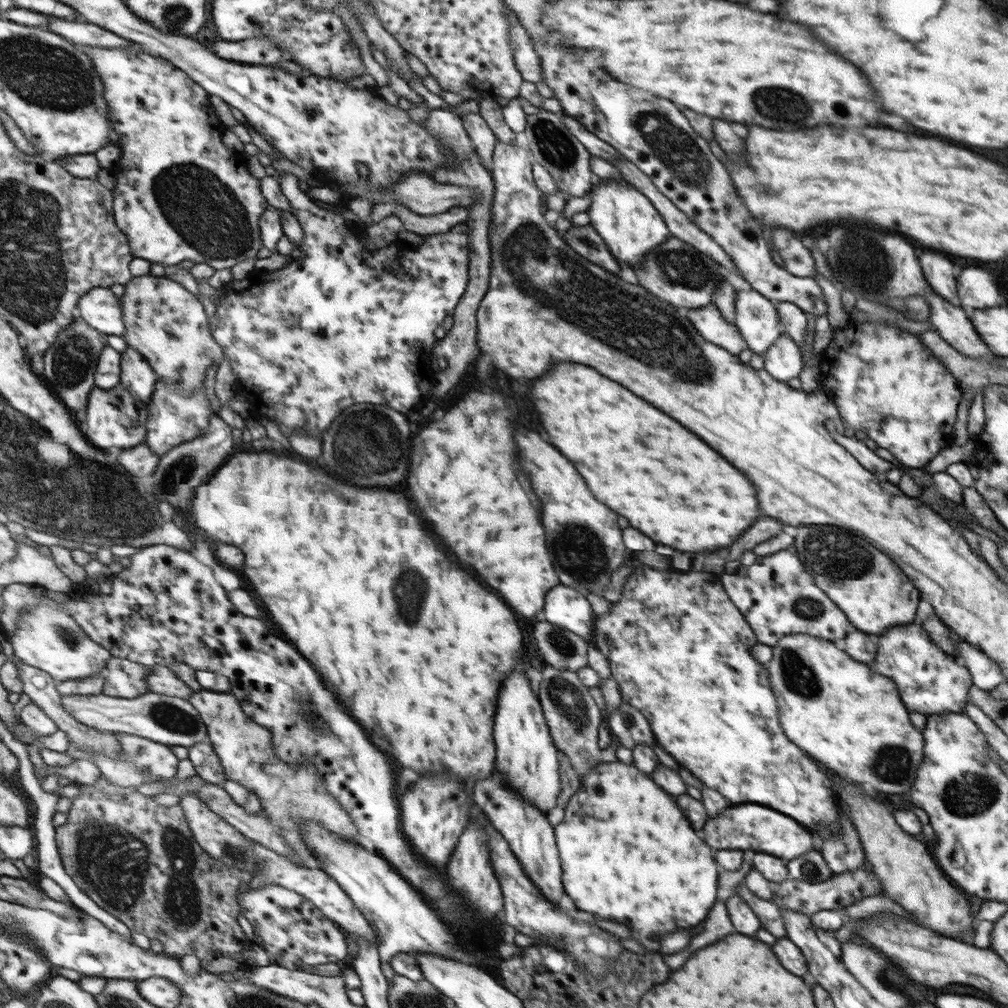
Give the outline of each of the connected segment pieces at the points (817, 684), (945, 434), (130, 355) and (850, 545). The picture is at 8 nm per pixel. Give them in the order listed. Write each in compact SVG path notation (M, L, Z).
M788 634L772 647L772 652L772 660L766 664L768 679L778 701L780 725L790 741L822 762L836 777L860 782L887 794L900 794L913 788L918 766L924 758L924 738L920 729L912 726L908 709L890 678L870 672L866 664L852 660L832 642L810 634Z
M855 321L834 332L833 340L821 354L819 384L834 398L842 422L855 431L866 432L868 438L876 442L874 446L890 450L903 467L924 470L940 448L955 443L954 426L962 401L956 377L920 342L918 334L898 326L878 321Z
M128 346L123 353L121 382L126 388L132 390L137 398L150 404L158 389L158 373L153 368L153 364L145 358L145 354Z
M800 526L798 528L798 534L796 534L796 550L800 556L802 562L805 563L806 568L812 573L816 583L842 610L846 610L846 614L850 614L850 618L854 618L854 626L862 632L868 632L868 634L882 634L886 632L886 628L892 628L892 624L910 624L914 618L916 618L916 608L918 608L918 602L920 602L920 592L914 588L914 584L904 576L904 572L886 556L882 554L878 548L874 548L870 542L866 542L864 538L856 536L854 532L850 530L844 530L844 528L838 528L838 526Z

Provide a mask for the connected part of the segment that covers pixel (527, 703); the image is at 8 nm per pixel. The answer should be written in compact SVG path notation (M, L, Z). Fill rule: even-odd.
M520 670L510 672L506 682L502 682L502 698L498 698L498 770L506 770L508 776L502 774L506 785L512 787L514 791L518 791L520 795L524 795L526 801L534 803L547 816L550 809L558 804L558 793L562 790L558 760L560 760L560 754L557 746L554 745L553 735L550 734L544 708L541 706L541 702L538 702L538 698L534 696L534 692L530 688L530 680Z

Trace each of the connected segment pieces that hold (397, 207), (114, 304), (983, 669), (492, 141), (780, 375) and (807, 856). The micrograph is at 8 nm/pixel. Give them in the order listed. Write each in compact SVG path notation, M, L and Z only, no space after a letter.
M395 201L374 206L371 209L371 222L368 225L378 223L385 217L393 214L404 223L406 230L419 234L422 237L431 237L434 234L444 234L444 232L448 232L456 224L464 223L466 218L470 216L470 211L464 208L464 206L452 206L452 208L448 208L448 210L442 213L424 216L416 214L406 205Z
M109 288L91 290L78 302L78 317L84 317L95 330L106 335L125 337L126 326L122 297L116 296Z
M956 639L956 654L964 659L964 666L969 669L974 686L991 691L1000 683L1006 683L1006 675L1000 665L968 642Z
M468 112L461 116L462 124L468 137L472 140L475 152L482 158L484 164L492 162L497 137L488 126L486 119L479 112Z
M782 333L781 338L762 355L765 359L764 369L779 381L796 378L805 368L803 354L786 333Z
M810 850L788 862L789 874L792 879L803 882L820 883L832 877L820 850Z

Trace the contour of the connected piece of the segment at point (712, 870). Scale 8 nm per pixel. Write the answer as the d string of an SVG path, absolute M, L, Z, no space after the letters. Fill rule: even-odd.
M616 760L592 767L582 776L581 788L569 802L564 821L556 828L556 842L564 868L565 892L579 910L626 922L632 928L632 936L648 950L658 950L660 936L696 926L706 918L716 902L718 866L708 844L698 838L668 792L634 764Z

